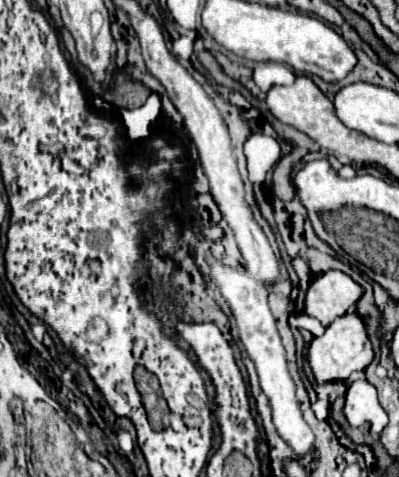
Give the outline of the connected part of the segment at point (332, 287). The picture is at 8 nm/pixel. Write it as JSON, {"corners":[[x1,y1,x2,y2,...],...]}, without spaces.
{"corners":[[328,270,322,272,320,276,314,278,314,282,310,284,308,292,306,292,306,314,314,316,322,322,322,326,328,326,334,318,344,316,348,310,352,310,356,306,356,302,360,300,364,288,360,284,356,284,348,274,340,272,340,270]]}

